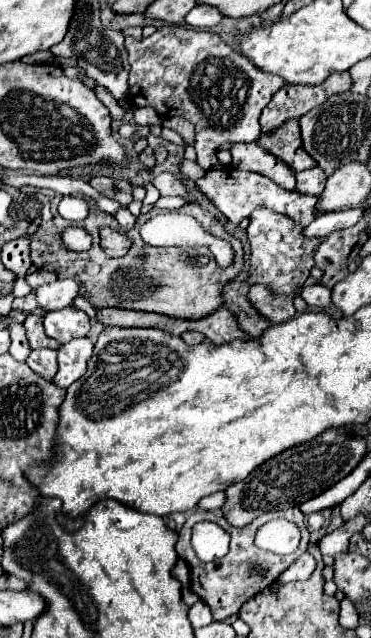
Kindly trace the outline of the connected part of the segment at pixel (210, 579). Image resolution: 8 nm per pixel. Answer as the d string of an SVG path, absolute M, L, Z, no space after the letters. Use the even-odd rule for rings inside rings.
M289 508L289 510L283 510L283 512L273 512L273 514L265 514L261 518L255 518L249 526L243 526L243 528L233 528L229 526L229 522L225 522L225 518L221 518L219 514L213 514L213 512L205 512L205 510L197 510L195 514L191 514L185 522L185 526L179 530L179 540L175 544L175 550L179 554L179 558L187 560L189 568L191 568L191 590L211 608L211 614L213 614L213 620L225 620L233 614L239 612L241 604L251 598L253 594L261 592L261 588L273 584L279 574L283 570L289 568L291 562L295 562L309 546L309 530L307 530L307 524L303 520L303 514L297 510L297 508ZM281 516L287 516L287 520L291 520L293 524L297 524L299 528L303 528L303 544L299 546L299 550L295 554L289 554L289 556L279 556L279 554L273 554L273 552L265 552L261 548L255 546L255 534L259 530L259 526L263 526L265 522L273 520L273 518L281 518ZM201 520L209 520L209 522L215 522L219 524L221 528L225 528L229 534L231 534L231 548L227 552L227 556L215 560L215 562L201 562L191 546L191 528L193 524L201 522Z

